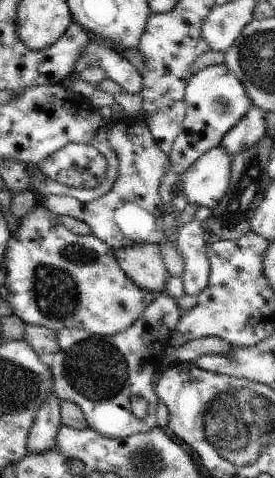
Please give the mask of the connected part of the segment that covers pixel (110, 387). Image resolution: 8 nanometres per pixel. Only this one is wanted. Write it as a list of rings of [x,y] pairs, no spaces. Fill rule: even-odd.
[[[164,289],[131,327],[114,336],[100,336],[75,328],[62,329],[57,333],[58,349],[53,355],[50,366],[54,382],[52,391],[59,397],[61,403],[65,400],[75,402],[83,410],[89,428],[95,429],[105,437],[126,438],[137,432],[149,431],[156,425],[155,412],[159,401],[152,383],[156,381],[159,365],[166,356],[166,349],[170,347],[169,339],[181,317],[182,309],[178,306],[177,300]],[[133,396],[145,398],[147,401],[148,410],[143,419],[132,412]]]

